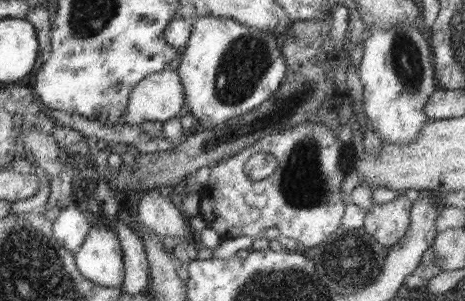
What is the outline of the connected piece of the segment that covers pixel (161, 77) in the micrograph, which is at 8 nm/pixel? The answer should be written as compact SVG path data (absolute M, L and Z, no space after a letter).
M169 68L139 81L127 105L125 119L120 125L136 125L143 121L165 123L175 119L185 105L185 91L176 71Z

